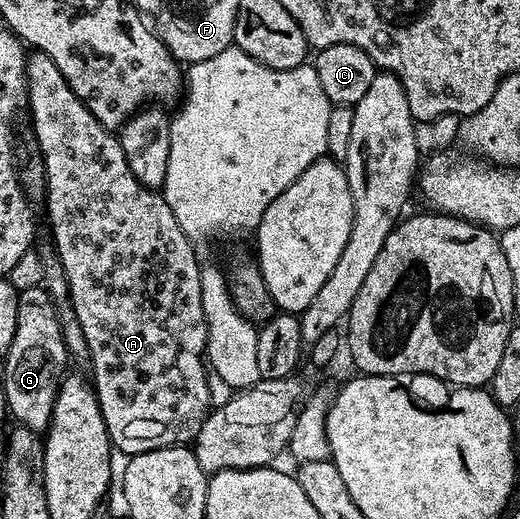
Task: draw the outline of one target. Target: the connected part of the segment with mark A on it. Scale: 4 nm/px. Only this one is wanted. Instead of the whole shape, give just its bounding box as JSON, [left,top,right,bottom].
[27,50,212,458]

